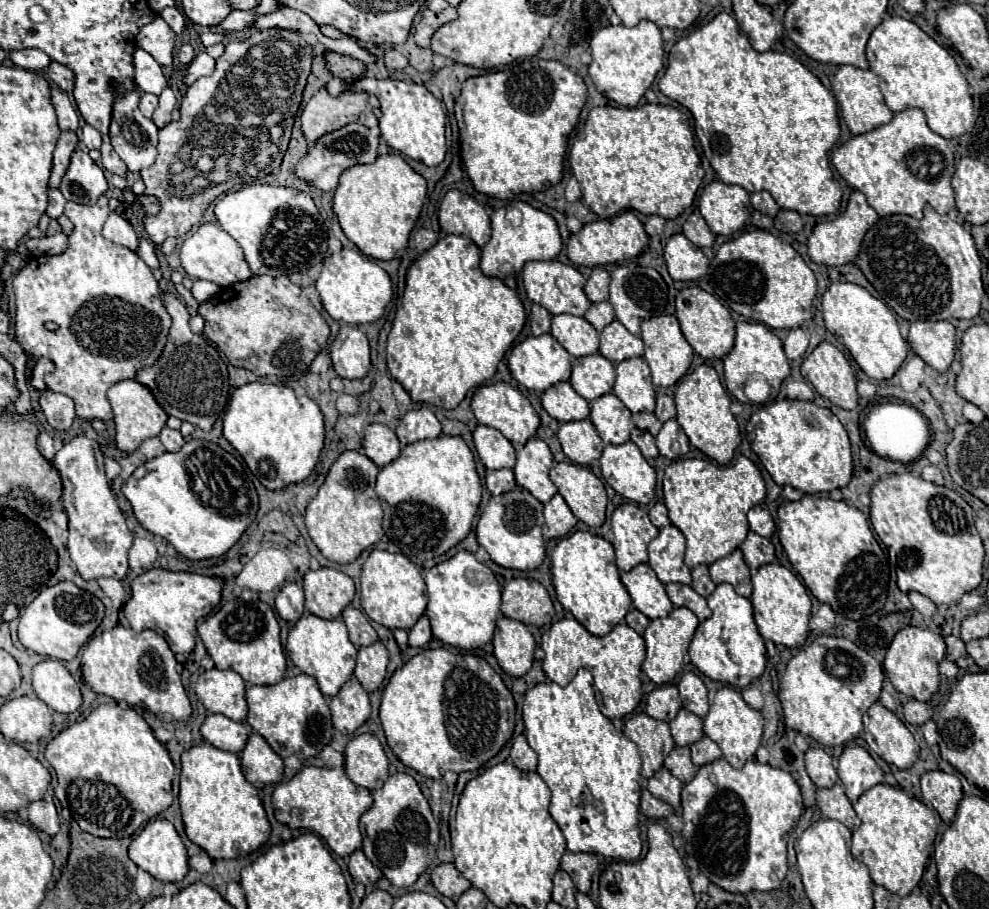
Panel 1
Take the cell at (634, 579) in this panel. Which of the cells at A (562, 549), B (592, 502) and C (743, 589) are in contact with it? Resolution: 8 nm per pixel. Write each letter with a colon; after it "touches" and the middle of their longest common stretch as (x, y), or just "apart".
A: touches (626, 590)
B: apart
C: apart

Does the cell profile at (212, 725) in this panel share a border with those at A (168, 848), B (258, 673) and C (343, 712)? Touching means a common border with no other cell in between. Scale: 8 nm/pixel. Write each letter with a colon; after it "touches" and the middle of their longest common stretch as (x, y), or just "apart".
A: apart
B: apart
C: apart

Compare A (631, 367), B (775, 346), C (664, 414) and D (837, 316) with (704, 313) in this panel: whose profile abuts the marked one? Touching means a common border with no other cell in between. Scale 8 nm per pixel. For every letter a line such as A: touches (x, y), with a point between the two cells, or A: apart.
A: apart
B: touches (733, 341)
C: apart
D: apart

